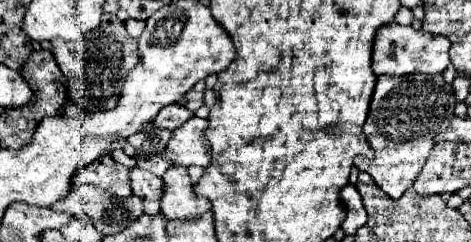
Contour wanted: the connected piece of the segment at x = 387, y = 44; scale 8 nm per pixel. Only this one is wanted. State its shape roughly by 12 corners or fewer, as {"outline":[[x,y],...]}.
{"outline":[[389,24],[373,44],[373,72],[437,74],[445,36]]}

